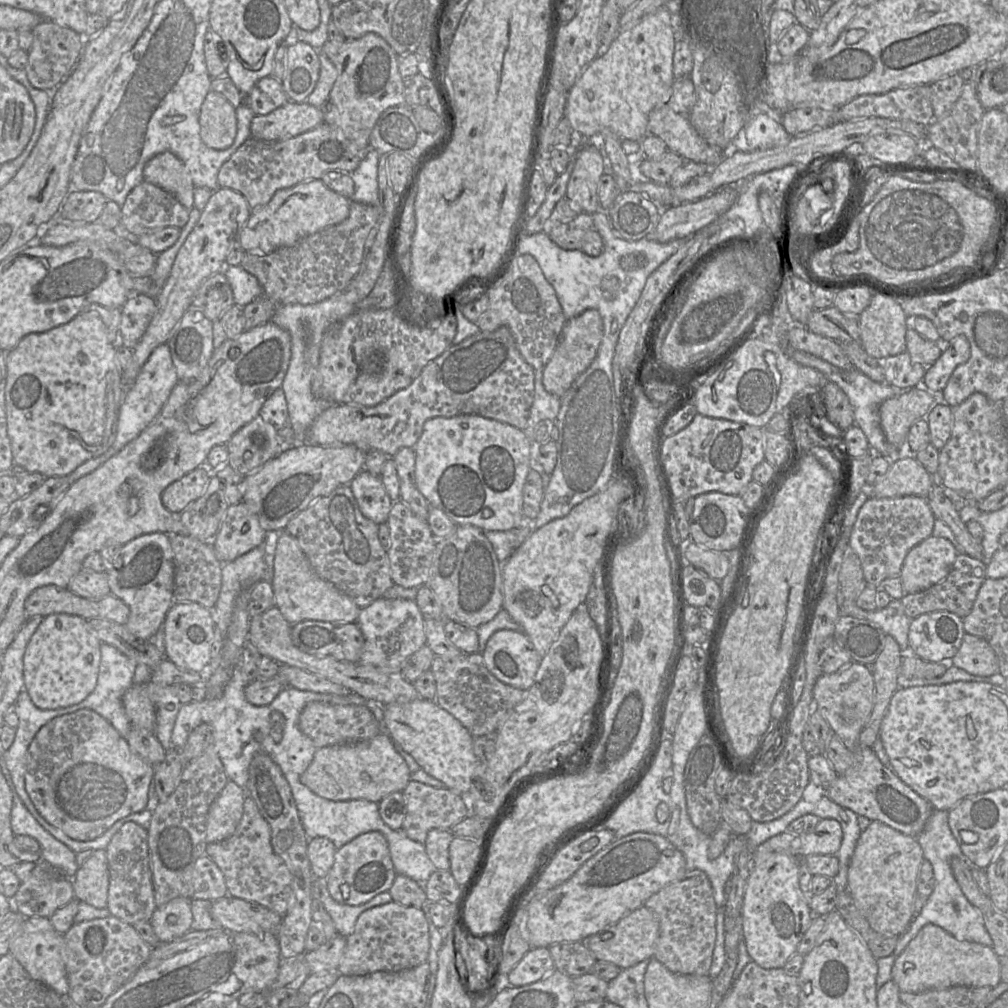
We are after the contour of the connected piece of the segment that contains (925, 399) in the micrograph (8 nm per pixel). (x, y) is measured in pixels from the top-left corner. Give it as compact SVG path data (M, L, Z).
M920 385L910 388L880 404L879 417L881 428L886 440L897 449L898 454L908 453L906 452L906 439L910 427L920 418L926 418L928 412L937 401L941 401L938 399L938 395L933 394Z

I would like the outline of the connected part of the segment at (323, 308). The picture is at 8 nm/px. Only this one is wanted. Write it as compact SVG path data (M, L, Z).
M342 290L313 304L279 305L271 318L273 323L287 330L291 336L291 359L281 389L287 401L289 423L299 442L308 443L308 431L324 410L332 405L340 405L316 397L311 391L311 380L319 363L321 342L326 329L352 314L359 301L356 290Z

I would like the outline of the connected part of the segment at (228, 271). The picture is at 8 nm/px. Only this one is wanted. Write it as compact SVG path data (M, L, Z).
M225 265L222 272L231 286L234 304L244 307L262 296L263 289L258 279L240 265Z

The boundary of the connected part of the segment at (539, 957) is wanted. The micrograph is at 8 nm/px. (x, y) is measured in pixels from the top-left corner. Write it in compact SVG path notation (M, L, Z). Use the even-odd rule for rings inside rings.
M546 947L528 951L521 961L508 974L511 987L520 987L540 981L554 969L550 951Z

